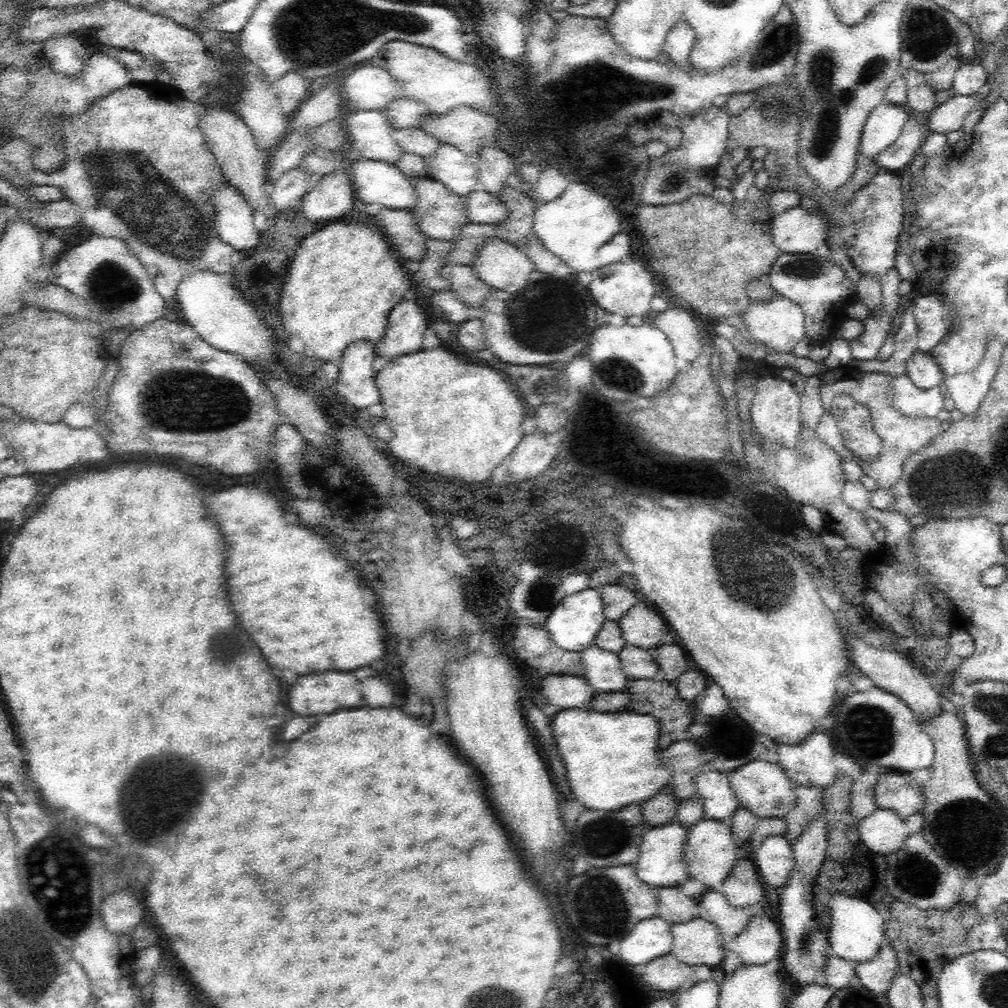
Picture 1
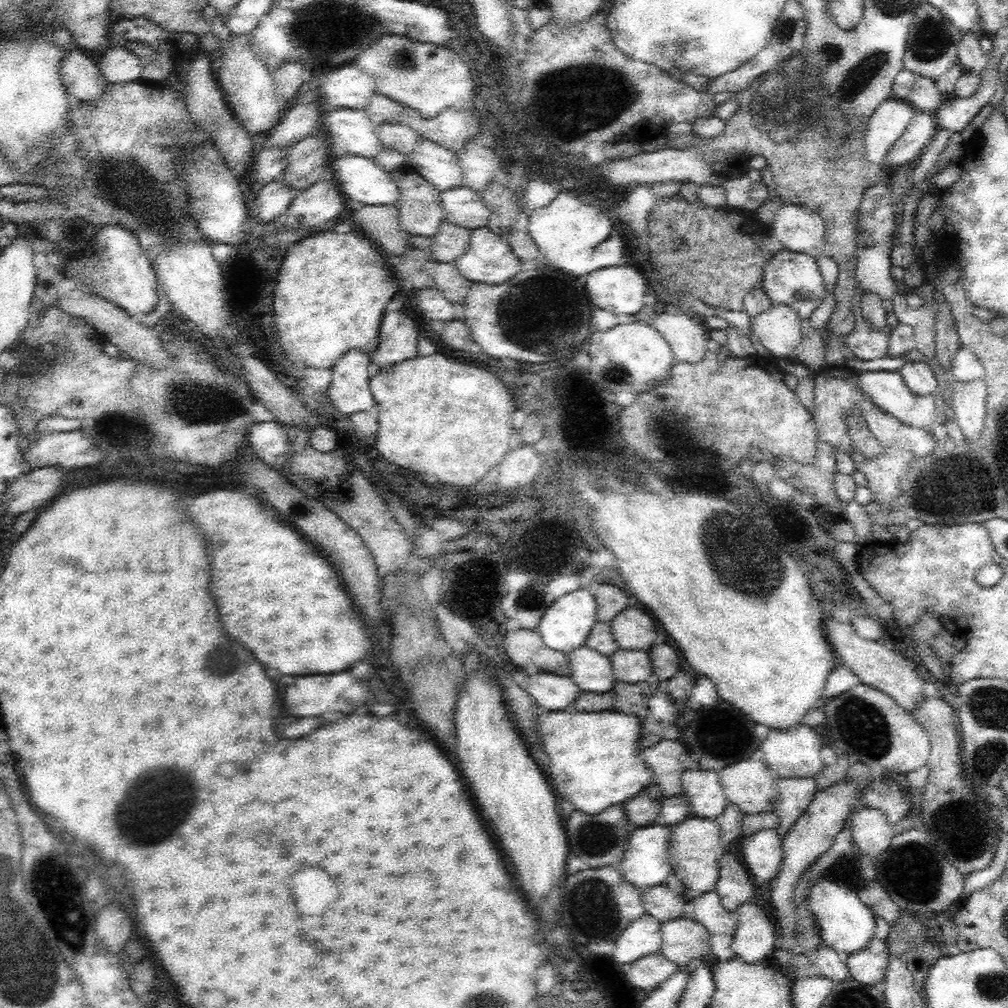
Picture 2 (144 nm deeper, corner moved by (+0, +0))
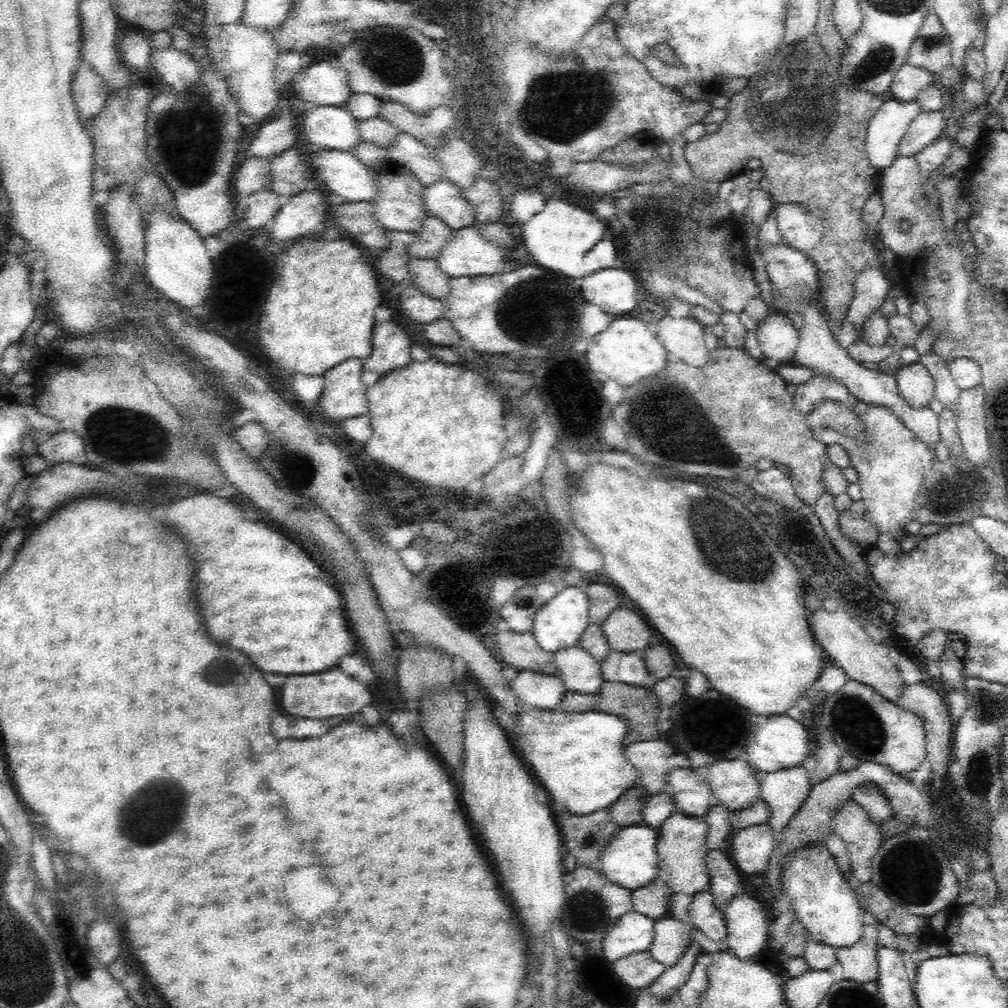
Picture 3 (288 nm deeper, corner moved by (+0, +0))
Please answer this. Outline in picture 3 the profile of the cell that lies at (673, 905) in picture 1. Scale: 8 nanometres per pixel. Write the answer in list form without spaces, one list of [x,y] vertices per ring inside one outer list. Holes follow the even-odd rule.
[[[654,878],[650,884],[646,884],[644,888],[636,888],[632,890],[632,902],[634,902],[634,910],[652,918],[652,920],[660,920],[666,916],[672,916],[672,892],[670,888]]]

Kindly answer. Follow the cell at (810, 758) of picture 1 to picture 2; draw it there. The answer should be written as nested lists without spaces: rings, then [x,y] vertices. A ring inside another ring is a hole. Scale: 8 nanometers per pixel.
[[[802,722],[788,730],[772,730],[760,746],[760,758],[768,764],[768,768],[778,772],[780,778],[816,778],[826,768],[820,758],[822,748],[824,742],[820,740],[820,734]]]

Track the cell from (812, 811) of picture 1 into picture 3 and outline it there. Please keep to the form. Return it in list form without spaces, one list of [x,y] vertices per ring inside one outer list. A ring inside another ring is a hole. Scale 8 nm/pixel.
[[[810,766],[788,768],[762,776],[762,800],[770,808],[770,828],[782,832],[812,792]]]

